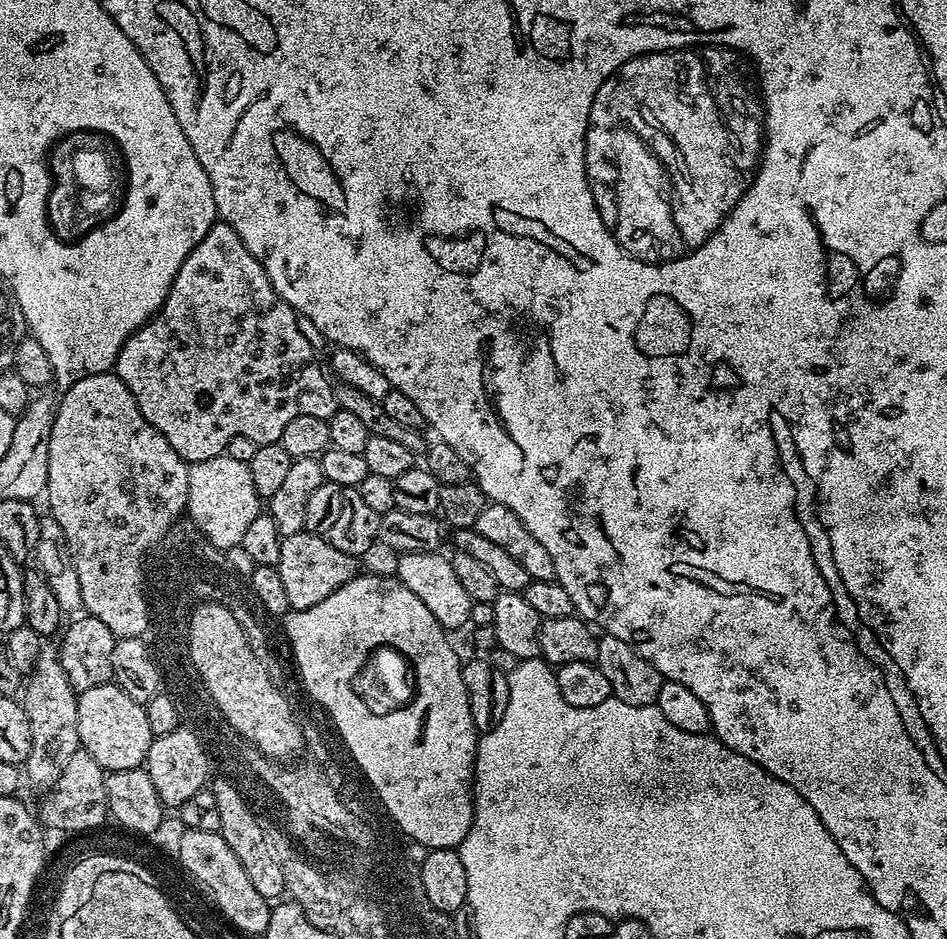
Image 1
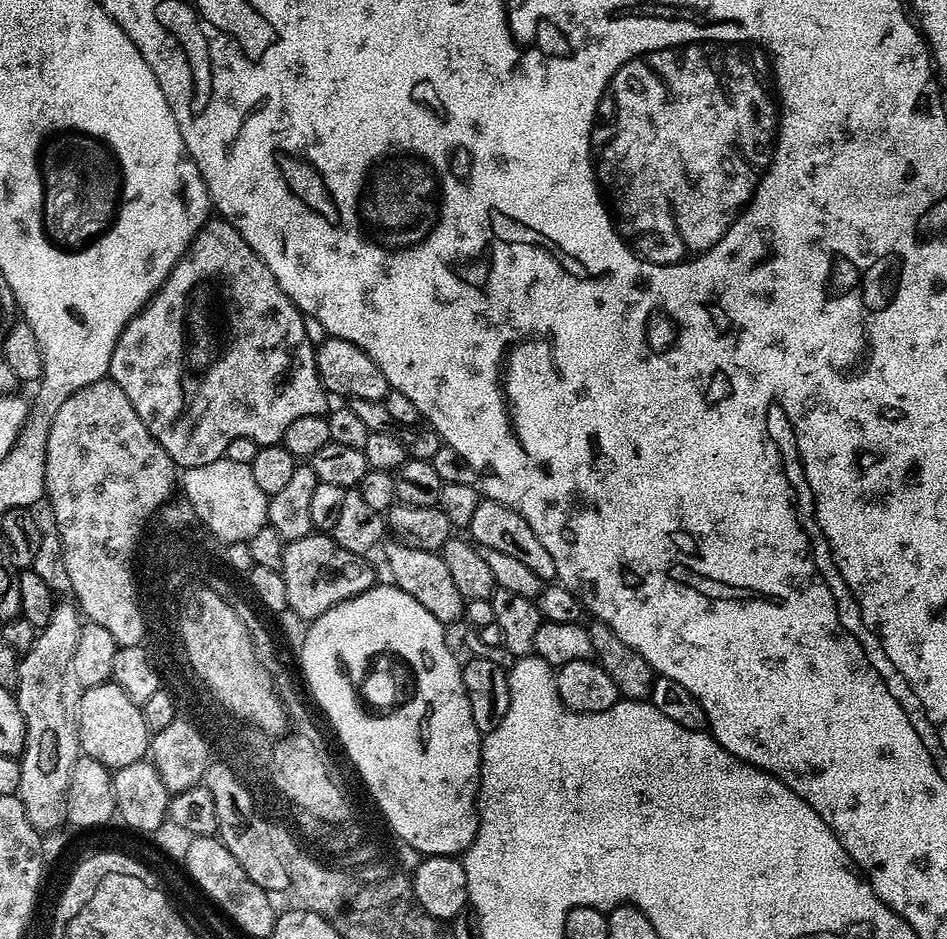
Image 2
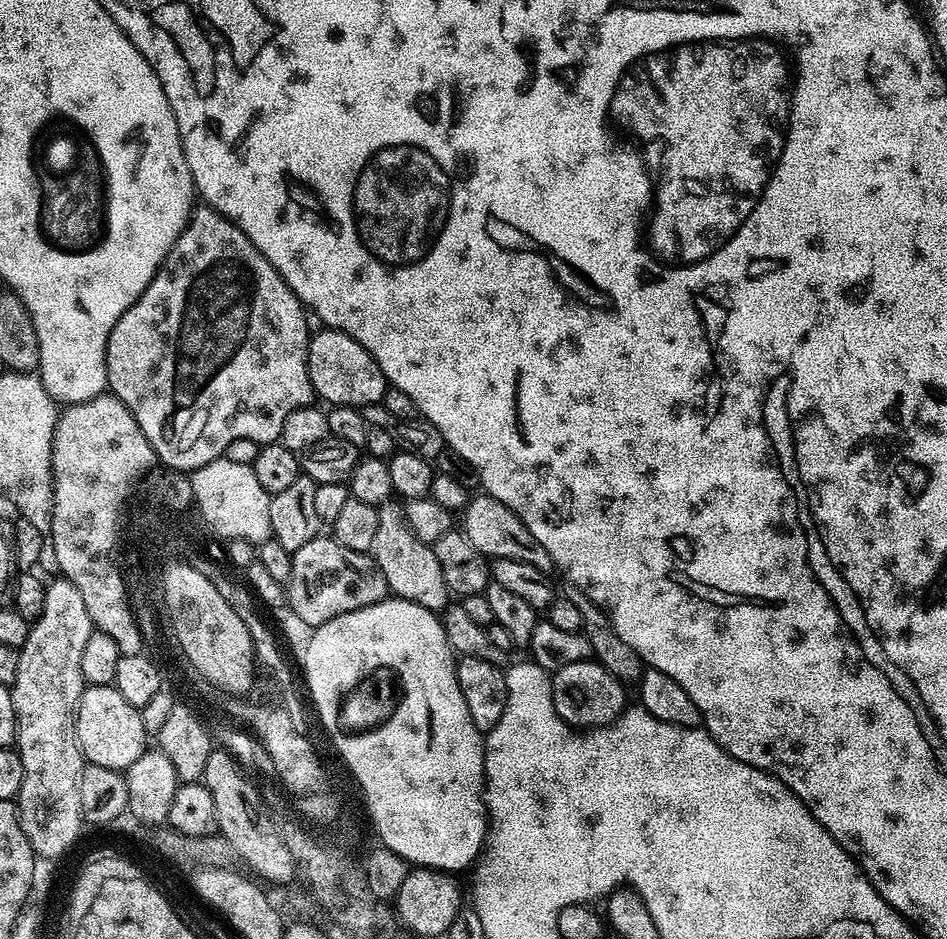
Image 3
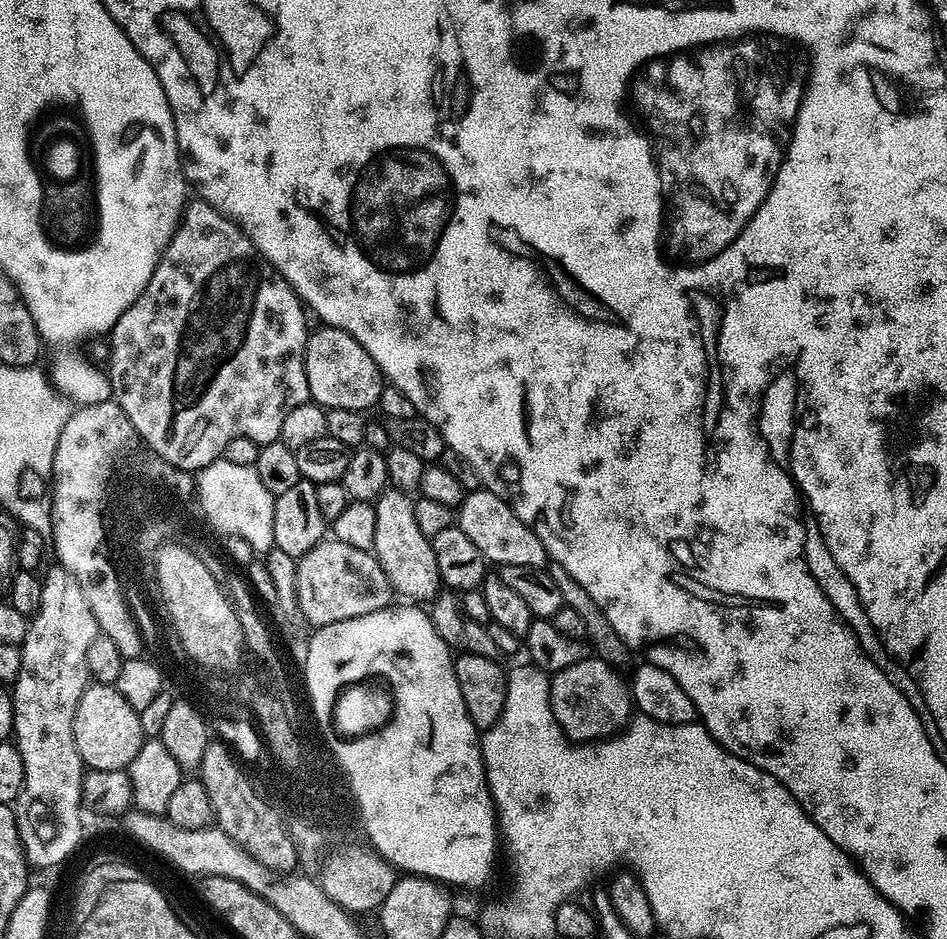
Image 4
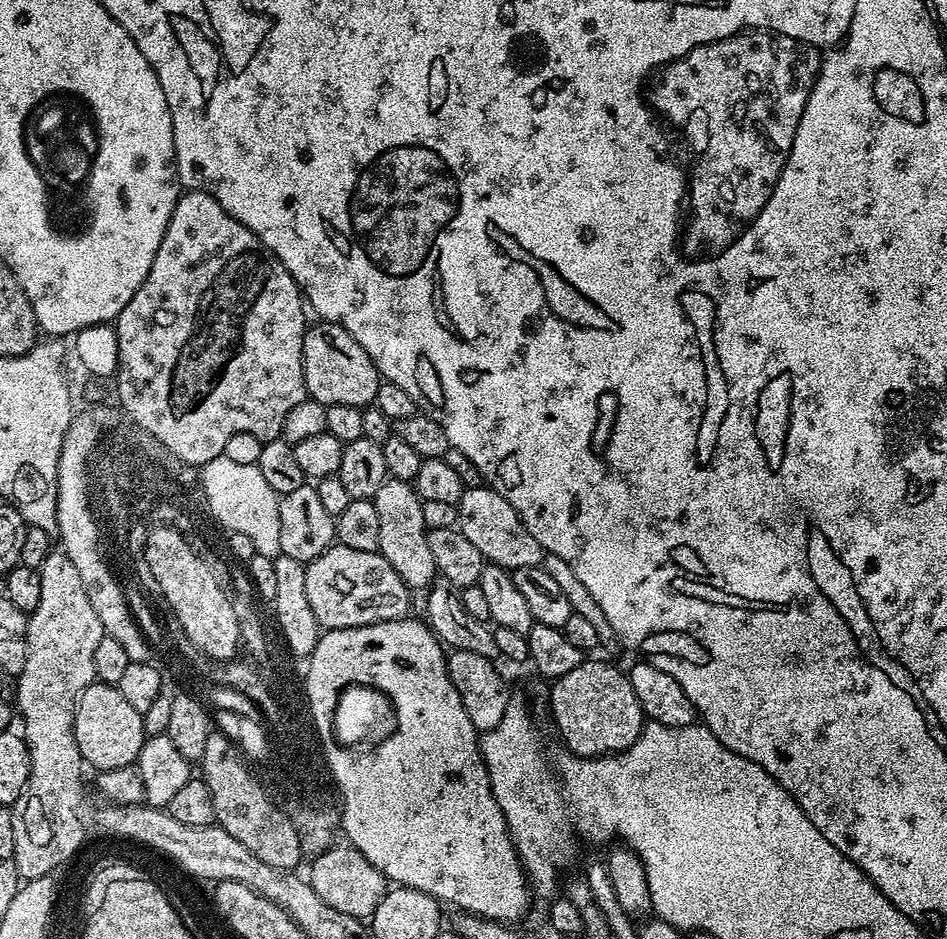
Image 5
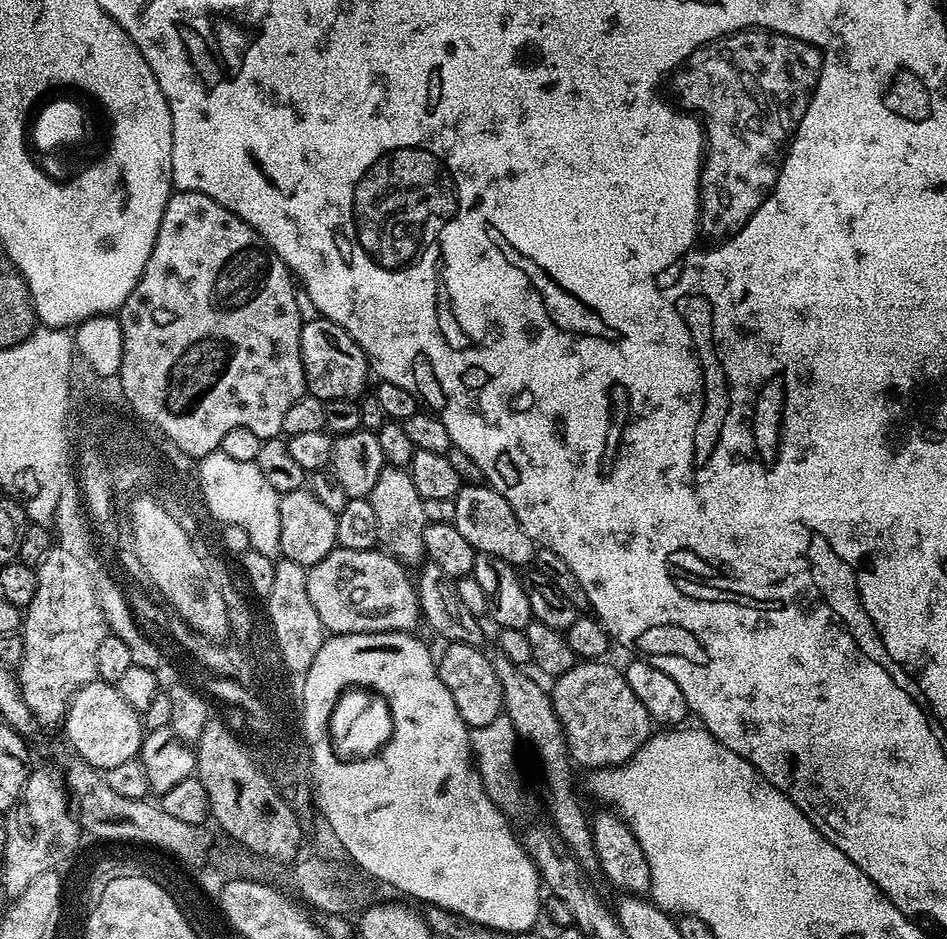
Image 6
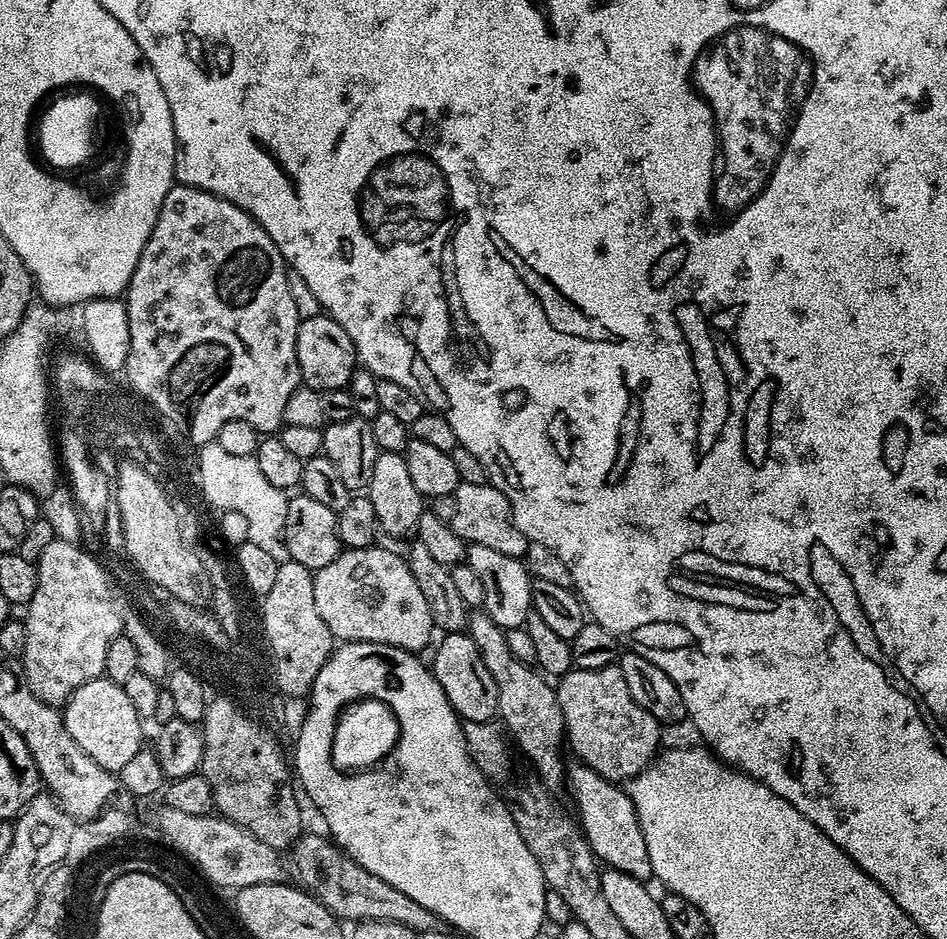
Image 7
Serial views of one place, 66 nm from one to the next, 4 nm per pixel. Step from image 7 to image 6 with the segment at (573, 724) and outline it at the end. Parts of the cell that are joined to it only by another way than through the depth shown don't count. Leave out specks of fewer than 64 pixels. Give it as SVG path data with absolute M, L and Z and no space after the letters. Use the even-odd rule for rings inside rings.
M592 614L577 615L575 622L569 626L566 633L570 642L570 650L583 662L578 662L566 674L555 677L556 684L550 688L552 704L557 712L557 717L564 728L565 742L568 743L569 754L573 761L581 768L592 768L599 770L602 768L614 768L617 764L624 764L648 741L648 737L654 731L654 721L646 706L638 702L638 694L630 690L626 682L623 671L612 664L599 664L596 659L604 656L608 652L610 637L604 625Z

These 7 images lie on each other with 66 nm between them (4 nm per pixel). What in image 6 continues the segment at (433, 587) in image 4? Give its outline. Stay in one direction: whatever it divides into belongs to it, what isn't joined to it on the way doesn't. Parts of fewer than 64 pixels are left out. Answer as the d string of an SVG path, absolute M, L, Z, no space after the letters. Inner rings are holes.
M385 466L382 474L378 474L378 482L374 482L374 490L366 498L374 506L374 514L378 514L378 534L383 551L405 566L419 565L425 559L422 534L430 521L426 518L425 500L414 487L414 478L410 478L408 469Z

